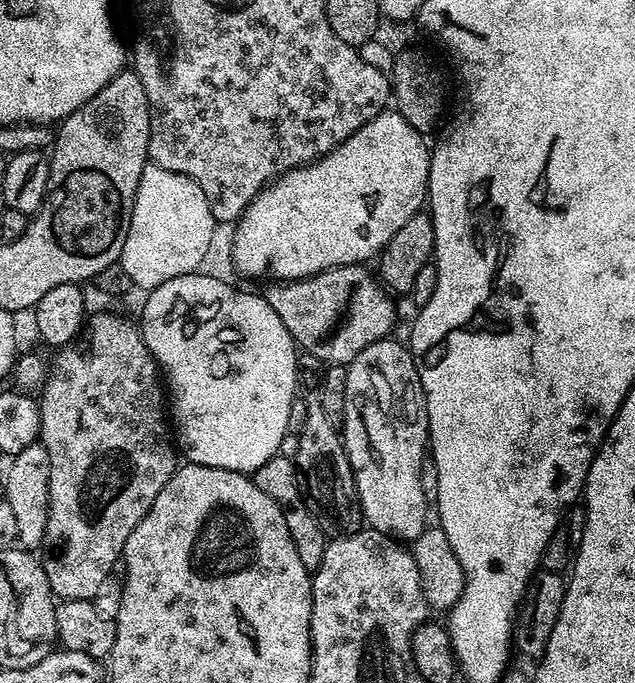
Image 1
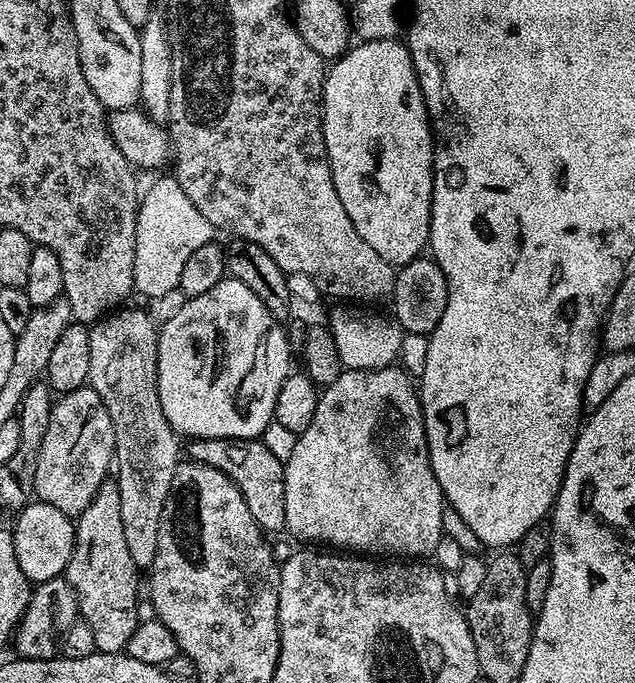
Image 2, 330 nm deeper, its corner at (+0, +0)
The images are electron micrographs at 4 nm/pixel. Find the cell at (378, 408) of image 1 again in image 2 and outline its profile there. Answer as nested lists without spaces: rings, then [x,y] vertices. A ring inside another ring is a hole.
[[[399,366],[376,369],[352,369],[341,371],[335,382],[320,392],[318,410],[314,419],[304,432],[296,437],[294,454],[284,461],[284,481],[286,482],[286,522],[287,535],[297,536],[300,540],[321,540],[321,545],[336,550],[347,550],[352,554],[363,554],[368,558],[428,558],[428,555],[445,539],[442,530],[442,514],[446,507],[444,491],[434,478],[434,470],[428,453],[428,439],[424,429],[424,410],[420,407],[417,385]]]

